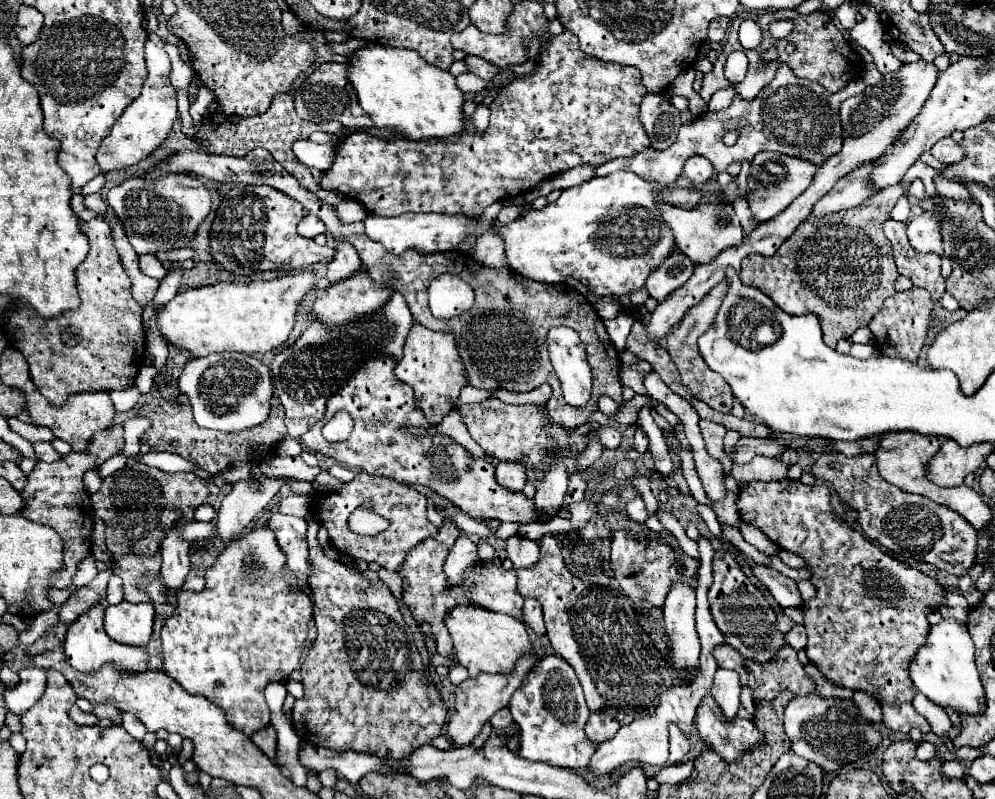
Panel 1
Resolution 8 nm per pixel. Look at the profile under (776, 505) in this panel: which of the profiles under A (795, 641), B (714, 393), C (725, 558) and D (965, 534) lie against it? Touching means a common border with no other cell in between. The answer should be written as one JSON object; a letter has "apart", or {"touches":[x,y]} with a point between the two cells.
{"A":{"touches":[806,636]},"B":"apart","C":"apart","D":{"touches":[888,552]}}

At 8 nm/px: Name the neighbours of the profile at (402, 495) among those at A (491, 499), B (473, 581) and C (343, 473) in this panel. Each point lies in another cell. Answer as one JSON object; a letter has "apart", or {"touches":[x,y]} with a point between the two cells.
{"A":{"touches":[386,477]},"B":{"touches":[415,545]},"C":{"touches":[351,480]}}

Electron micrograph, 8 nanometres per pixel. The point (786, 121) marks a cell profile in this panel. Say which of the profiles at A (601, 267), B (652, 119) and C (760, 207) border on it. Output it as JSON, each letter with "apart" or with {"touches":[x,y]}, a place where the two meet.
{"A":{"touches":[631,172]},"B":{"touches":[670,144]},"C":{"touches":[786,154]}}

